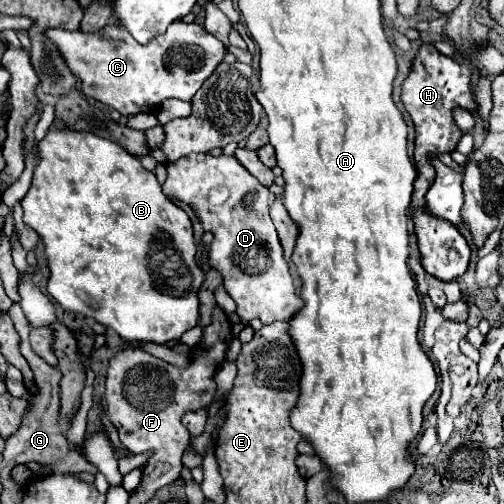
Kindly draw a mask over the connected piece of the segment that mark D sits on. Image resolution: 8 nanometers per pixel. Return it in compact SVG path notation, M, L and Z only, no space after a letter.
M190 153L188 157L180 157L172 165L166 165L168 179L164 183L164 193L168 197L176 197L182 203L188 203L196 213L204 227L204 231L212 231L212 247L208 255L208 263L212 269L222 273L226 293L236 301L238 315L242 321L260 319L264 325L274 321L288 321L304 303L296 295L290 267L284 261L282 245L278 241L278 233L268 215L268 187L260 185L238 161L236 157L218 155L212 157L208 153Z

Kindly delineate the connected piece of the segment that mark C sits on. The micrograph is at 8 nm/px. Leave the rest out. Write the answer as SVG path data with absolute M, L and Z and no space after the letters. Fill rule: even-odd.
M174 21L166 29L166 33L156 35L148 45L136 43L134 37L116 23L108 23L106 27L92 33L50 29L46 35L52 43L58 45L70 71L80 77L82 93L116 109L118 113L122 113L122 117L128 117L130 113L152 113L164 99L180 99L190 103L194 93L214 73L214 69L228 53L228 47L220 39L206 33L204 27L200 27L198 23L186 21ZM172 49L196 53L196 57L202 59L200 69L166 65L168 53Z

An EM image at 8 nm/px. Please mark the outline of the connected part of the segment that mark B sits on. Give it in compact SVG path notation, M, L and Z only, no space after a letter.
M56 129L38 143L38 167L32 187L22 199L24 221L38 231L46 245L50 267L48 293L66 309L94 317L100 325L128 341L164 345L198 325L198 291L204 271L196 265L196 241L192 219L164 193L156 175L140 165L120 145L92 133Z

